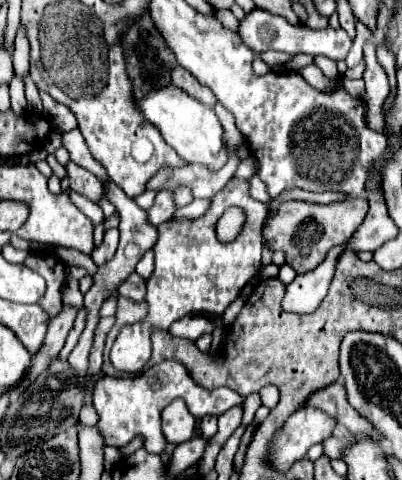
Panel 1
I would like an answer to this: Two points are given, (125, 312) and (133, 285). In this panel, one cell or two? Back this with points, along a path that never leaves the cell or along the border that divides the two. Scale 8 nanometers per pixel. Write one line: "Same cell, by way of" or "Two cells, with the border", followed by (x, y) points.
Two cells, with the border (117, 292), (120, 295), (123, 295), (124, 297), (129, 297), (130, 299), (133, 299), (137, 302), (145, 301)

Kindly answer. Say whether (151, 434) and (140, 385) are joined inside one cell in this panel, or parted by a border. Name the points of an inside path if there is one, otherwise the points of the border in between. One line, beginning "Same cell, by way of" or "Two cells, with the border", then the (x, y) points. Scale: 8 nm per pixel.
Same cell, by way of (146, 428)

